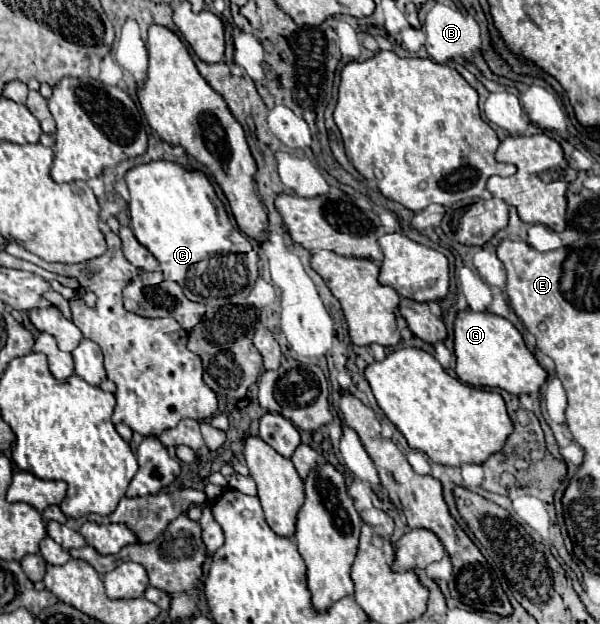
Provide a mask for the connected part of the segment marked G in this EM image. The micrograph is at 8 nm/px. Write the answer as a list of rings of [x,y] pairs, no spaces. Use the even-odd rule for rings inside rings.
[[[462,311],[454,323],[454,355],[456,375],[472,387],[504,389],[510,395],[536,395],[546,383],[548,373],[538,365],[536,357],[524,345],[518,329],[504,317],[492,313]]]

